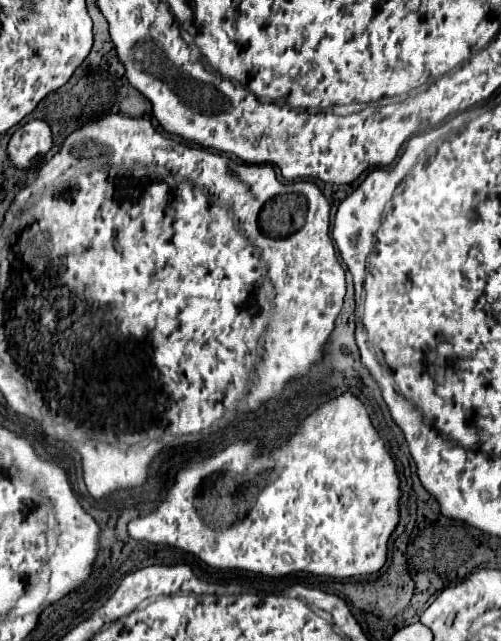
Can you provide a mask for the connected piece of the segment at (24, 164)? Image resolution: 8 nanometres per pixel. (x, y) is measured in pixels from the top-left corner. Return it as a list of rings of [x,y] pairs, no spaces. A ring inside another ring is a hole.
[[[29,120],[9,140],[9,158],[19,168],[29,168],[35,158],[51,148],[51,128],[45,120]]]

